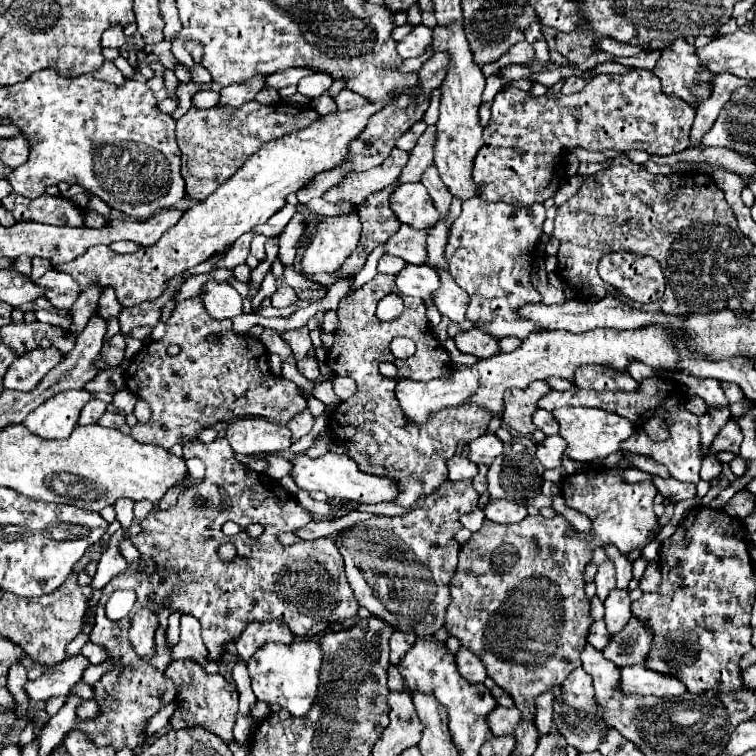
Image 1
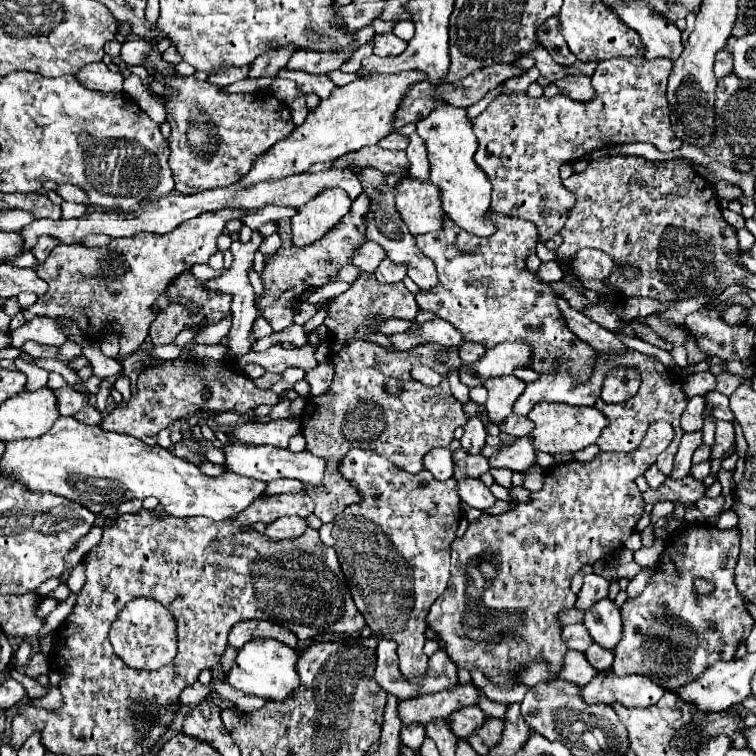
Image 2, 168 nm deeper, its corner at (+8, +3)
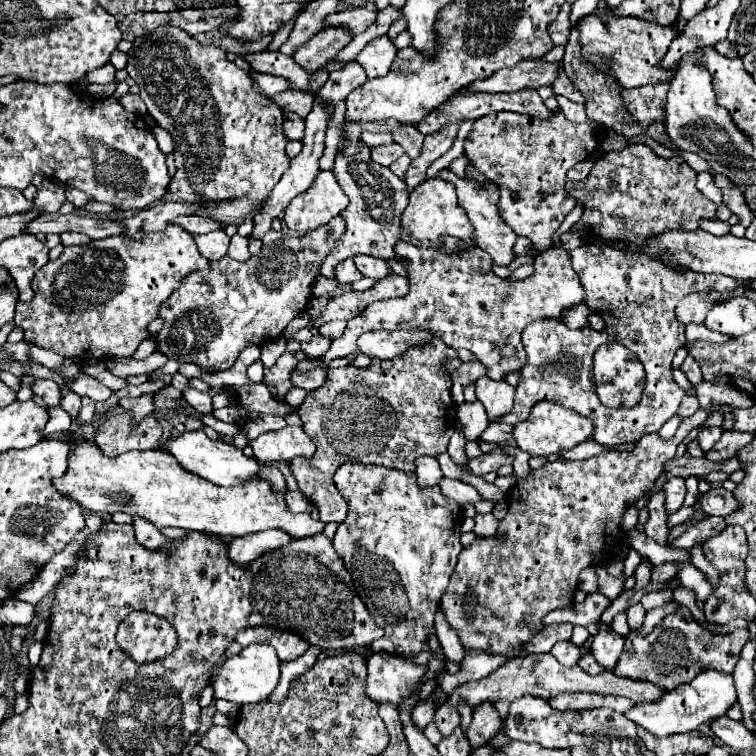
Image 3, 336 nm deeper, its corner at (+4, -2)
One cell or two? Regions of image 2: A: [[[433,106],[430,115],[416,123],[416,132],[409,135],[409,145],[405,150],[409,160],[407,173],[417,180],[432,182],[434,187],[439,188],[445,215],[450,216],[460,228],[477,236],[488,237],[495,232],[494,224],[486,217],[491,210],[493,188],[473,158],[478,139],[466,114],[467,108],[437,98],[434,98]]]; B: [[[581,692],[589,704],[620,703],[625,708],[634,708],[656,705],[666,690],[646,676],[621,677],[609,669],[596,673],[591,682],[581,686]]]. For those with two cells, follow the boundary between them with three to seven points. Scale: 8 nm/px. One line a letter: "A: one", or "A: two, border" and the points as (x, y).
A: two, border (416, 131), (426, 148), (426, 157), (429, 163), (429, 180)
B: one

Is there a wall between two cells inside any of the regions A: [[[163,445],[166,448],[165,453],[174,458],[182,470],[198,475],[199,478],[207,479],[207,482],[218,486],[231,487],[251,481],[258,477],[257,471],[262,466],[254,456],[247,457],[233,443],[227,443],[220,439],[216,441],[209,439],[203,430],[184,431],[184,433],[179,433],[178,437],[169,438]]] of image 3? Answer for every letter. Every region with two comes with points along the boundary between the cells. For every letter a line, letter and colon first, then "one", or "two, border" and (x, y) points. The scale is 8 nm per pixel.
A: one

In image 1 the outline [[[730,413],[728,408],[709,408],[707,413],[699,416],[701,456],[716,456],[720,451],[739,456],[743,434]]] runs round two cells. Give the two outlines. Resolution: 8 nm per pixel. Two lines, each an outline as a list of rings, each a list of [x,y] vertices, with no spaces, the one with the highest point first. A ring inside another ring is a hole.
[[[709,408],[709,411],[699,416],[699,434],[701,456],[709,454],[710,445],[716,434],[724,428],[731,419],[728,408]]]
[[[731,418],[724,428],[716,434],[714,442],[710,445],[709,454],[716,456],[720,451],[726,451],[739,456],[740,445],[743,440],[742,430],[737,420]]]

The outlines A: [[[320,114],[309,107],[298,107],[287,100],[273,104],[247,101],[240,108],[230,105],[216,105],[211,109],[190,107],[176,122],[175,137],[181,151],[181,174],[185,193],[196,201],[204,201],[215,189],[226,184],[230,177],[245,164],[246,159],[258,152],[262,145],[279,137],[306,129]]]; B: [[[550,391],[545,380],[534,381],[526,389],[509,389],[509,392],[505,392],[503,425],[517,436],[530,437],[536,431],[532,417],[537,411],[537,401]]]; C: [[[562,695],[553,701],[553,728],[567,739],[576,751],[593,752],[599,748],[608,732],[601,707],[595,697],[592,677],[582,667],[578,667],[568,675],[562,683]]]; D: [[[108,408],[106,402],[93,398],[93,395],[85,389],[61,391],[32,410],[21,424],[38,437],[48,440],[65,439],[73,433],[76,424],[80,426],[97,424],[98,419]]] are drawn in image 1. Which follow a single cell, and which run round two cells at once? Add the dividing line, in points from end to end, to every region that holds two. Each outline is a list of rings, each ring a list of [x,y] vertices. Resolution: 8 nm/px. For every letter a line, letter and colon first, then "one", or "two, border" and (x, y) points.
A: one
B: one
C: one
D: two, border (92, 397), (81, 408), (77, 417), (77, 423)

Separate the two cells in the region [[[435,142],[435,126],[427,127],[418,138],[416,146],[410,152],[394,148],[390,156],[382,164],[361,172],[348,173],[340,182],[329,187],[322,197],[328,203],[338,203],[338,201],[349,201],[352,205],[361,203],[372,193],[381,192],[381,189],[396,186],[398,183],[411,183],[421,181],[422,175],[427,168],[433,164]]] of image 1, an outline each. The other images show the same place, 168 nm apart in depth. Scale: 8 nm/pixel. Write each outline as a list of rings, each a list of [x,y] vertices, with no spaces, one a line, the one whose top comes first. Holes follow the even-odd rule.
[[[435,126],[427,127],[409,152],[409,161],[402,169],[400,183],[421,181],[422,175],[433,164]]]
[[[394,148],[382,164],[361,172],[348,173],[336,185],[329,187],[322,197],[328,203],[349,201],[352,205],[361,205],[372,193],[400,183],[401,172],[407,161],[409,152]]]

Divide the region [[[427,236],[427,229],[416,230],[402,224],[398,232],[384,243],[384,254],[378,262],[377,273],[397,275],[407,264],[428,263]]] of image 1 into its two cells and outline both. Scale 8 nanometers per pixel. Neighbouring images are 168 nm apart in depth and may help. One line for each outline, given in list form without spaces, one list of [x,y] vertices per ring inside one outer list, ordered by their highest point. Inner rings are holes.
[[[402,224],[397,233],[384,243],[384,254],[400,257],[406,263],[423,265],[427,262],[426,238],[429,230],[412,229],[410,225]]]
[[[383,254],[378,262],[377,273],[383,273],[385,275],[397,275],[408,263],[406,263],[400,257],[394,257],[393,255]]]

